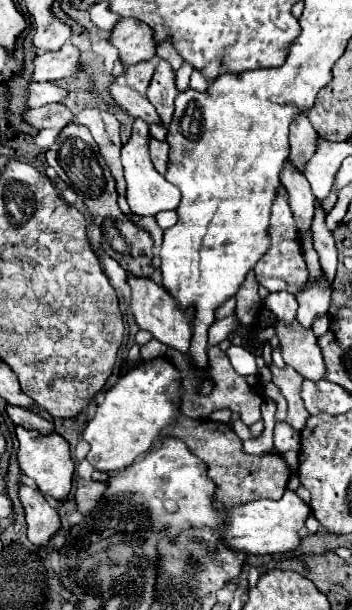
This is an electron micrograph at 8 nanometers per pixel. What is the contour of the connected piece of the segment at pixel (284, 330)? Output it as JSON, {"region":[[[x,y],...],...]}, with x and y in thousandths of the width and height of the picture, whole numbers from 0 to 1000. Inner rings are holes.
{"region":[[[844,525],[832,528],[781,528],[781,548],[793,554],[804,590],[838,603],[872,623],[918,623],[923,600],[912,570],[884,538],[861,538]]]}

